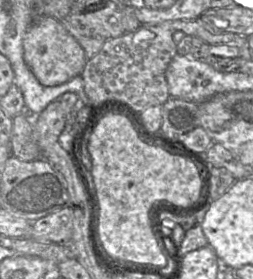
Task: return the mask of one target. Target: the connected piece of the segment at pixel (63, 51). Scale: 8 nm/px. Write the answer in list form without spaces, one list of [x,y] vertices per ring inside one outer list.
[[[37,16],[23,38],[24,61],[43,86],[63,84],[81,74],[87,57],[79,42],[51,16]]]

